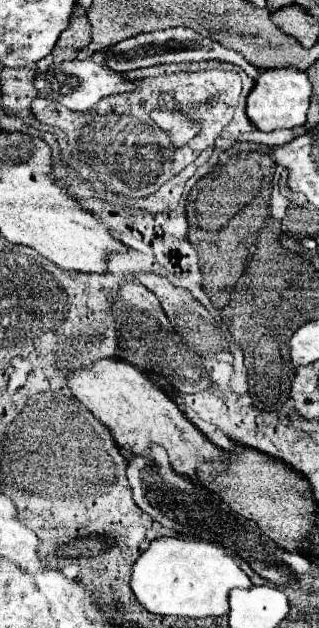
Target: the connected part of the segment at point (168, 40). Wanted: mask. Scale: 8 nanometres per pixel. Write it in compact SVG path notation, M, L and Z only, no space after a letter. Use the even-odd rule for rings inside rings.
M174 27L174 29L166 29L166 31L152 31L152 33L142 33L130 39L124 39L116 45L112 45L106 51L106 67L126 73L132 69L140 69L140 67L152 67L152 65L160 65L160 63L192 63L192 61L226 61L226 63L234 63L238 67L242 67L250 77L258 77L260 69L252 67L248 61L244 61L244 57L232 49L222 47L220 43L208 39L208 37L200 37L198 33L194 33L192 29L186 27Z

